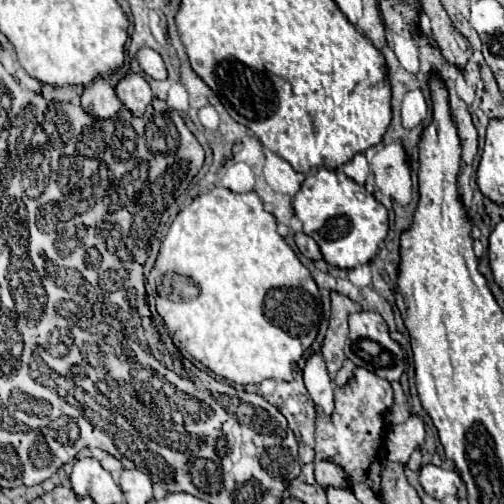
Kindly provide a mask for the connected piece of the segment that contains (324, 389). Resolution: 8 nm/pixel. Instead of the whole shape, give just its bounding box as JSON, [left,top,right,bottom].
[304,352,334,414]

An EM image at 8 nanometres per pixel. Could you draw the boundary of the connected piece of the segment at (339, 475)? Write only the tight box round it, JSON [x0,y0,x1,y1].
[316,462,348,488]

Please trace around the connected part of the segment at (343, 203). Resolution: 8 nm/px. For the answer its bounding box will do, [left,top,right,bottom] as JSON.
[294,170,388,270]

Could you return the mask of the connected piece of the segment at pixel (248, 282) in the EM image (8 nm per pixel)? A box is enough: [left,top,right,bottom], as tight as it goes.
[148,186,322,386]

